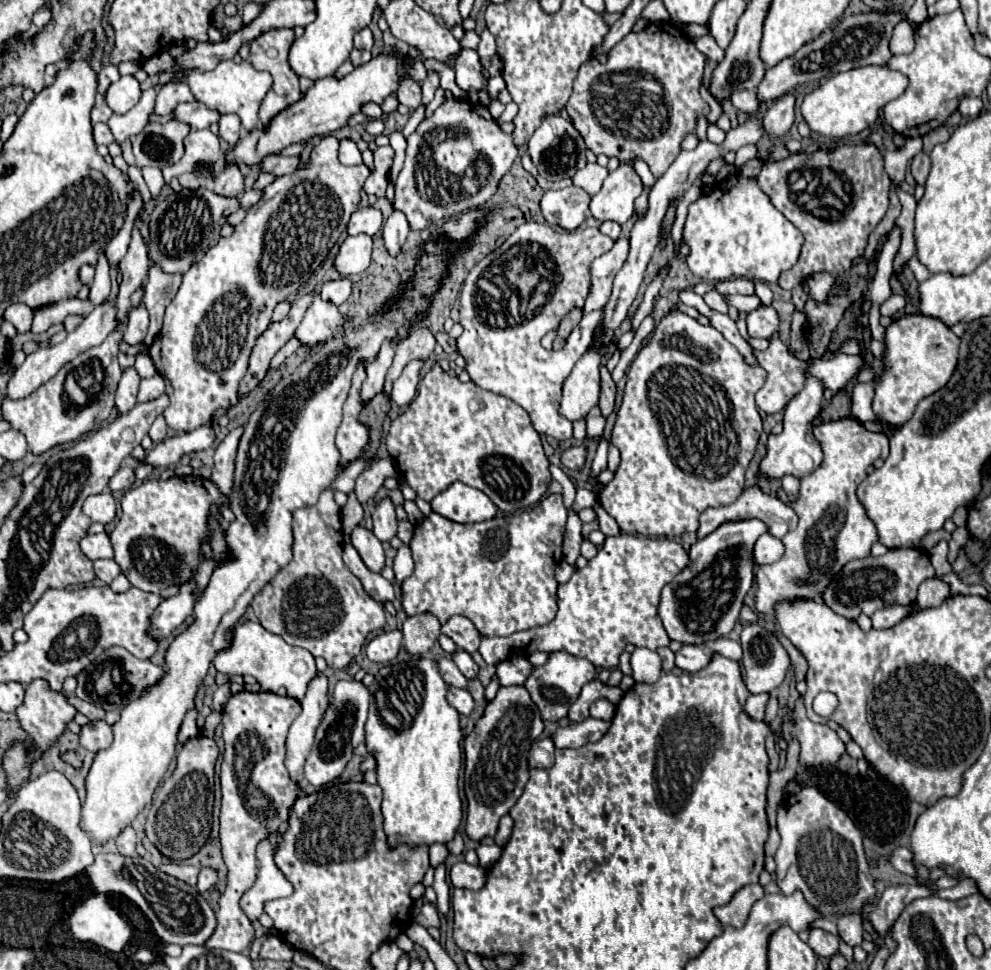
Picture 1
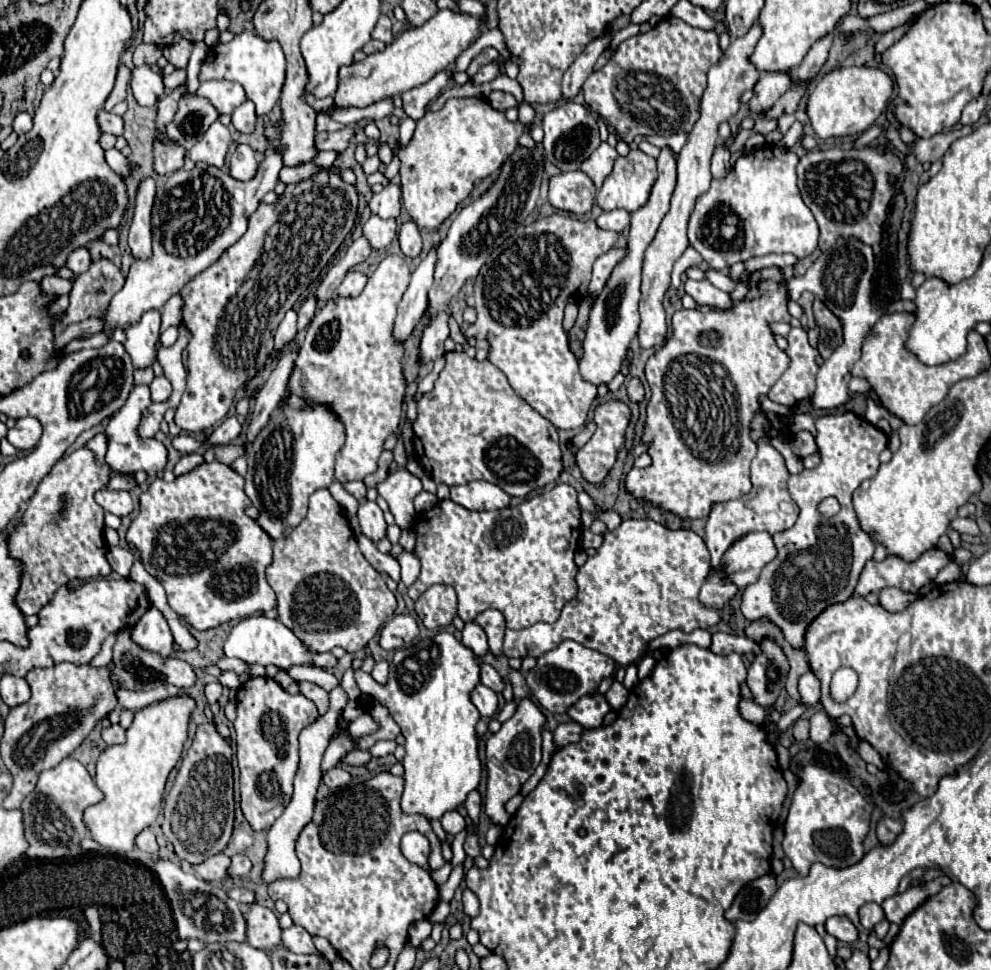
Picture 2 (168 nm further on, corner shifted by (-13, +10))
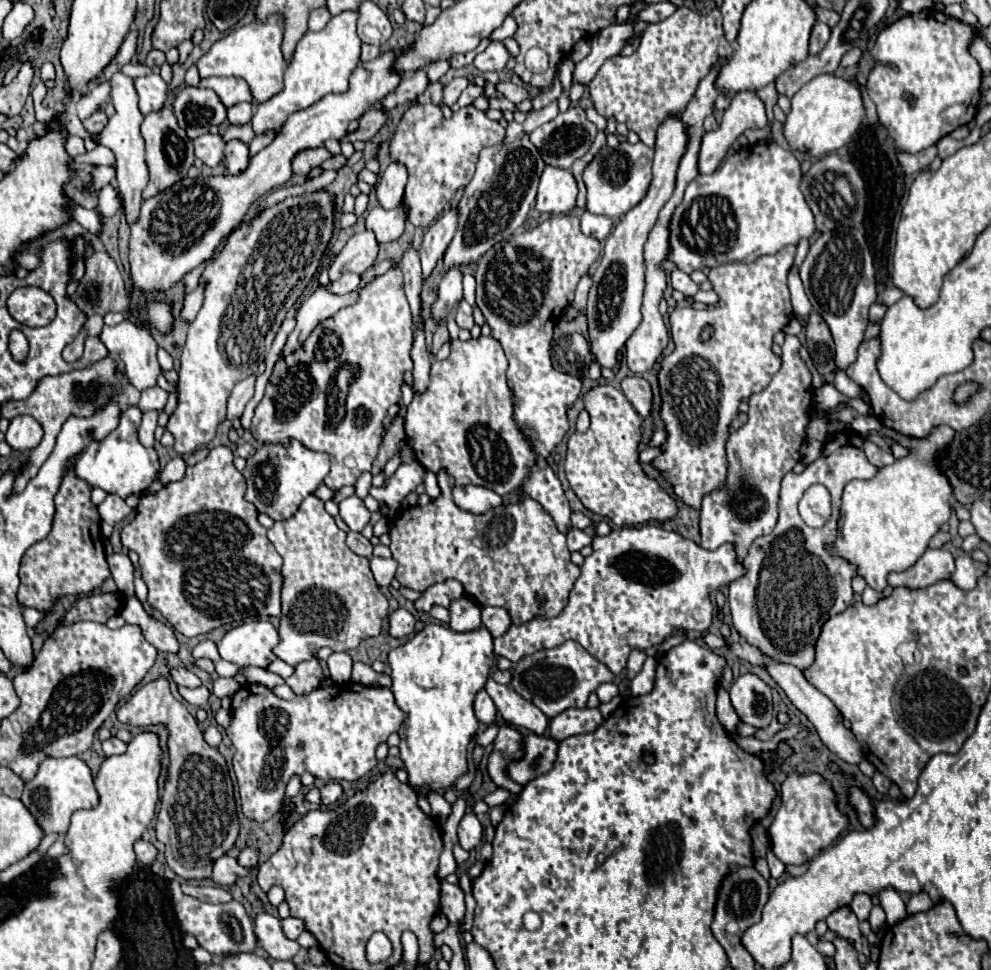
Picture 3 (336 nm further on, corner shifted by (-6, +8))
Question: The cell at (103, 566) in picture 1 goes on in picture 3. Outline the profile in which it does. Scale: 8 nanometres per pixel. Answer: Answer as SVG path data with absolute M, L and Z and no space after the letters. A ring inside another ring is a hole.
M110 554L108 556L112 578L118 586L118 592L124 596L134 596L134 576L132 576L132 562L126 554Z

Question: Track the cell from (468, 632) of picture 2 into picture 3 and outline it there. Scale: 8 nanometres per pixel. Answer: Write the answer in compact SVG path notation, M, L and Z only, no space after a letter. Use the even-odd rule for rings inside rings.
M462 596L460 600L454 600L450 606L450 628L456 632L472 632L478 630L480 624L480 606L474 598Z

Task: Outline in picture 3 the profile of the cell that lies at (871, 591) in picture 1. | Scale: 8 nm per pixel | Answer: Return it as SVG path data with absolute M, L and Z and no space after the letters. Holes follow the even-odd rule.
M928 548L924 552L924 556L912 568L908 568L904 572L892 572L888 576L888 584L892 588L898 588L898 586L926 588L930 584L950 578L952 572L954 572L952 554L944 548L940 548L940 550Z

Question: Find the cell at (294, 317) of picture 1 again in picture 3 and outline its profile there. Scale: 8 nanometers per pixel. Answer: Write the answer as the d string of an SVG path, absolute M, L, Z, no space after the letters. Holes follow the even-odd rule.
M370 230L354 234L346 242L346 246L340 250L336 260L332 262L332 266L328 270L330 282L338 280L346 270L356 272L356 274L366 272L374 264L376 254L378 254L378 242Z

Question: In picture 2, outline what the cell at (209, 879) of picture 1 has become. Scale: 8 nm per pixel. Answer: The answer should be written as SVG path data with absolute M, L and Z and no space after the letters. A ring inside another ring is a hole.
M235 854L231 858L231 868L229 868L229 874L231 876L245 876L251 872L251 860L243 854Z

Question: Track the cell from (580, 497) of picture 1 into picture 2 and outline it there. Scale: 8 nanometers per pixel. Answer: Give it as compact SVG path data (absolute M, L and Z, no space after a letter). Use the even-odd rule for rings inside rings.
M557 484L549 492L491 512L471 512L441 500L417 516L413 532L413 554L421 562L421 574L409 596L417 600L433 584L449 584L457 590L463 622L489 608L503 612L507 628L515 630L535 622L555 622L565 602L577 594L573 556L579 548L581 510L577 490L569 484Z

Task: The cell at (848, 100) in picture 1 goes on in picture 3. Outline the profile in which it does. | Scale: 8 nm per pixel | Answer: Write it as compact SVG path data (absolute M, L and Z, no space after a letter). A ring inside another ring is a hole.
M820 74L794 94L792 108L784 124L784 136L790 148L806 150L810 152L810 156L820 158L842 148L856 134L862 124L864 112L862 92L856 82L834 74Z

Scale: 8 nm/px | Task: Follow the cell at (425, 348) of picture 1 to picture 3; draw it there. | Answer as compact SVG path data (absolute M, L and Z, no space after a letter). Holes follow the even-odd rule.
M558 102L548 104L542 110L532 110L524 124L510 122L506 128L506 140L502 144L484 148L476 166L476 174L470 184L464 188L462 198L458 200L458 228L444 252L444 268L464 268L476 264L484 252L488 252L496 242L502 242L506 236L512 236L528 216L532 202L536 200L536 188L544 162L538 158L538 152L532 154L532 144L528 134L544 122L550 122L558 116ZM514 148L514 154L512 154ZM516 150L522 150L516 154Z

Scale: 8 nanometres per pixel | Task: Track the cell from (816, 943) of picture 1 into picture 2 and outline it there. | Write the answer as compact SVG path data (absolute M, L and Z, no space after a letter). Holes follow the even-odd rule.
M845 916L829 918L827 924L825 924L825 930L831 936L835 936L839 942L847 942L847 944L853 944L859 938L859 932L857 932L855 924L849 918L845 918Z

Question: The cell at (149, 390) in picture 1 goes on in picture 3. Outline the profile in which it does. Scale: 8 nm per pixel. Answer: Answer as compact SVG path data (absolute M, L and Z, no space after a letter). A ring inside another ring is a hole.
M152 386L152 388L146 388L142 392L138 406L140 406L142 412L146 412L146 410L158 410L160 412L164 408L166 400L168 400L168 392L162 390L160 386Z

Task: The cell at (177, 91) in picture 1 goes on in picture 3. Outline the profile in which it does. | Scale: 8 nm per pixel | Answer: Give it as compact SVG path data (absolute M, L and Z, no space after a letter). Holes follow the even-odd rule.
M166 104L162 110L152 112L144 118L142 122L142 138L146 142L146 164L150 170L150 182L142 192L142 198L150 198L156 196L158 192L170 188L170 184L182 180L182 176L186 176L188 168L194 162L194 148L192 148L192 140L186 136L186 132L182 132L182 128L178 128L176 116L170 108L170 104Z

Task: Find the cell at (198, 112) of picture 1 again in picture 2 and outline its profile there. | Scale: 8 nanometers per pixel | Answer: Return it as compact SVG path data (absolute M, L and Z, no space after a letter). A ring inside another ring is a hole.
M207 80L201 82L197 94L207 98L221 114L231 114L239 104L247 100L247 94L241 84L229 80Z

